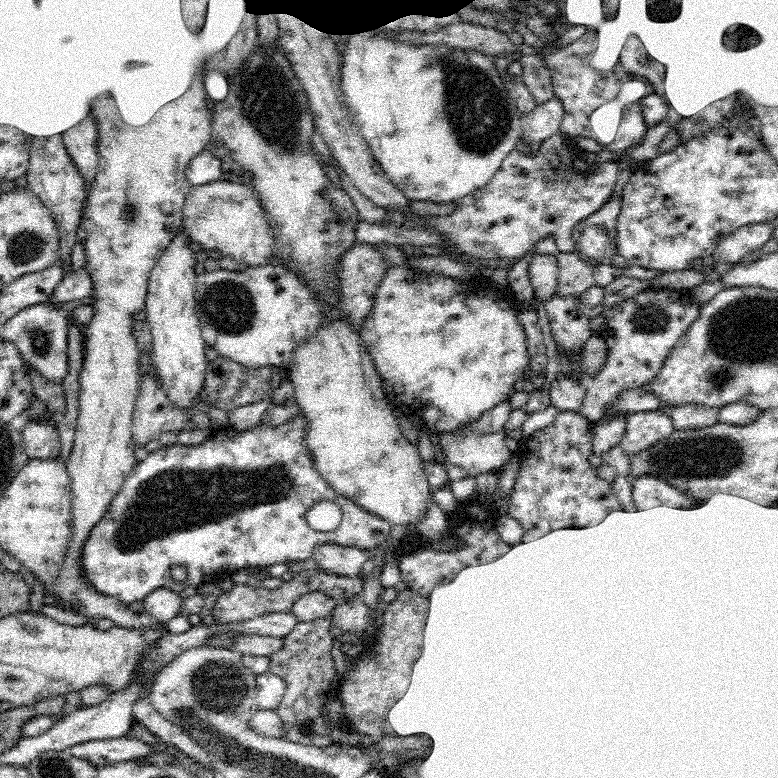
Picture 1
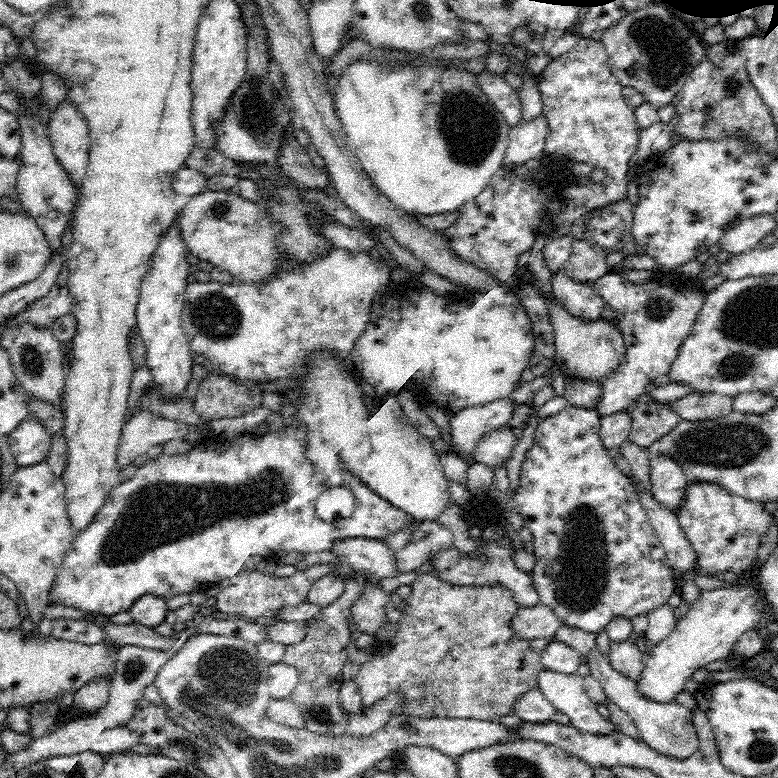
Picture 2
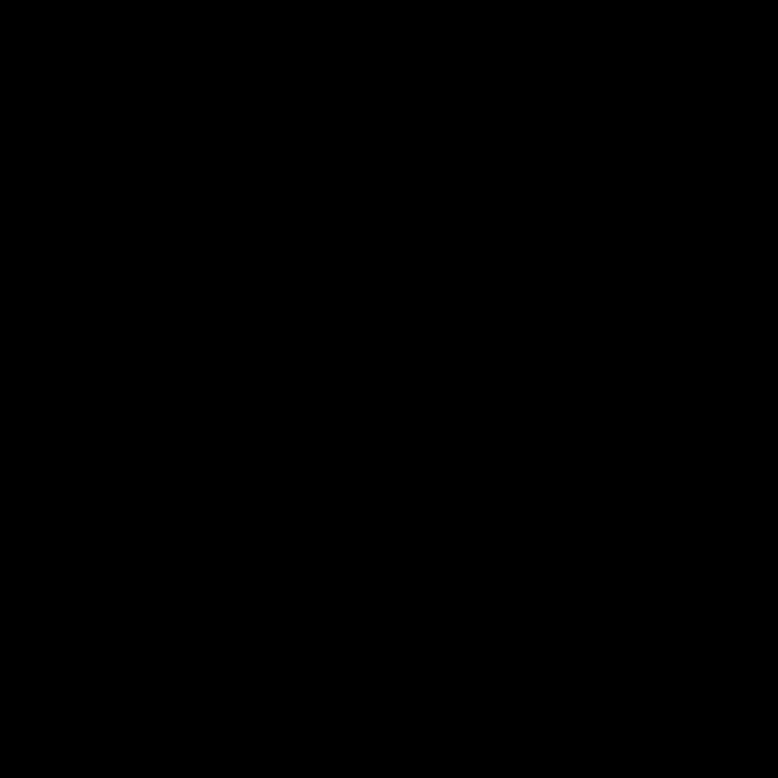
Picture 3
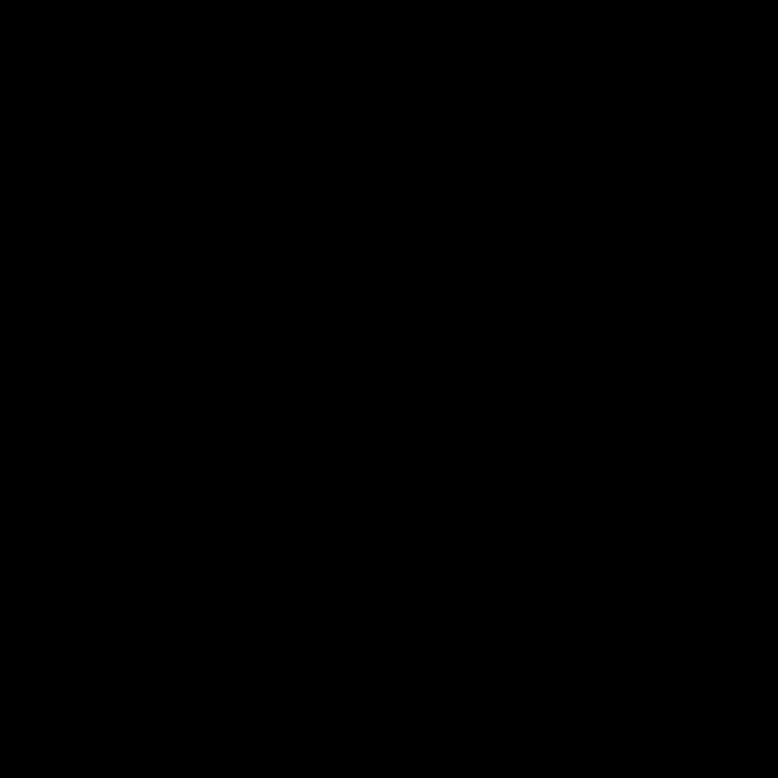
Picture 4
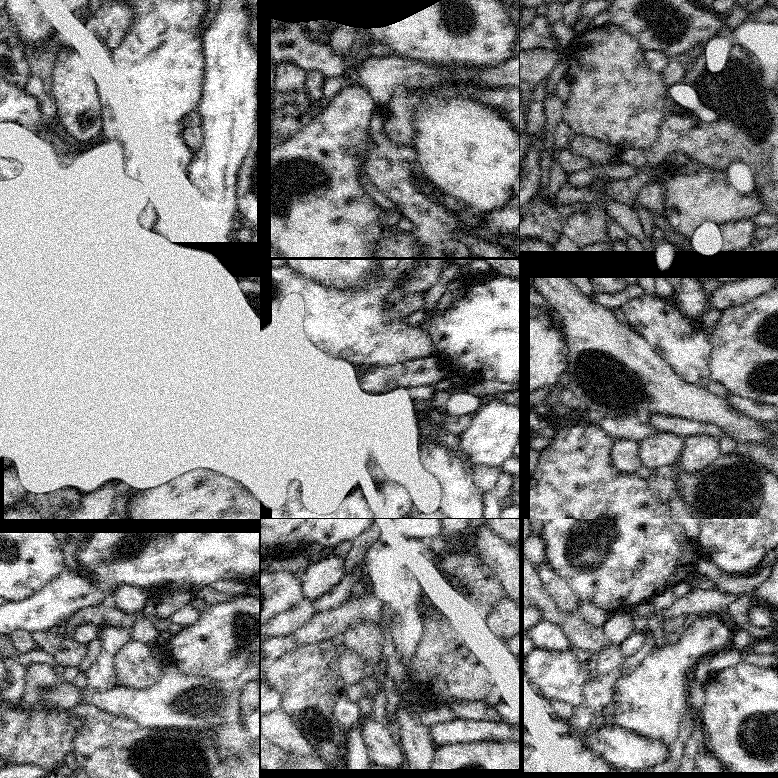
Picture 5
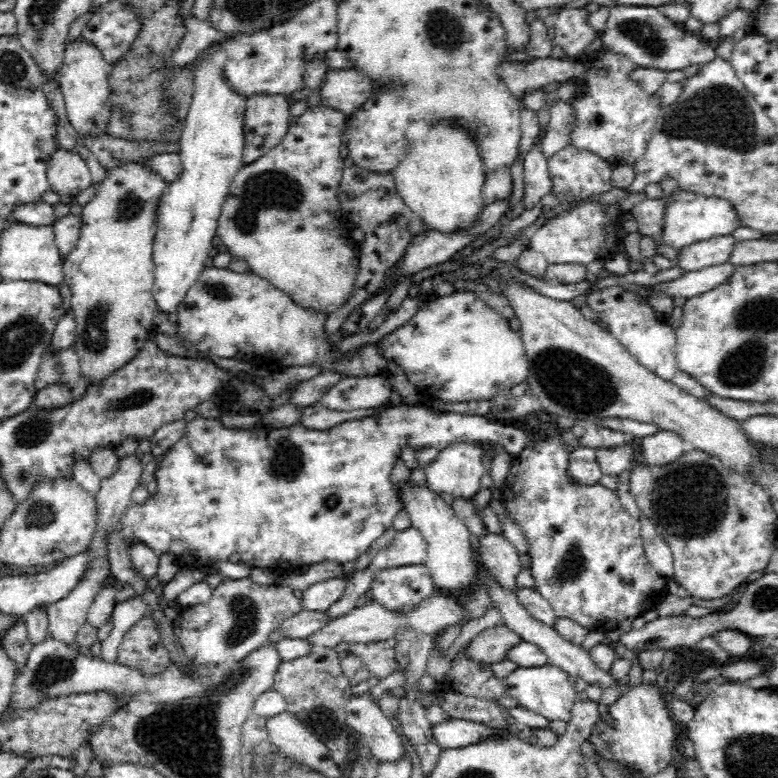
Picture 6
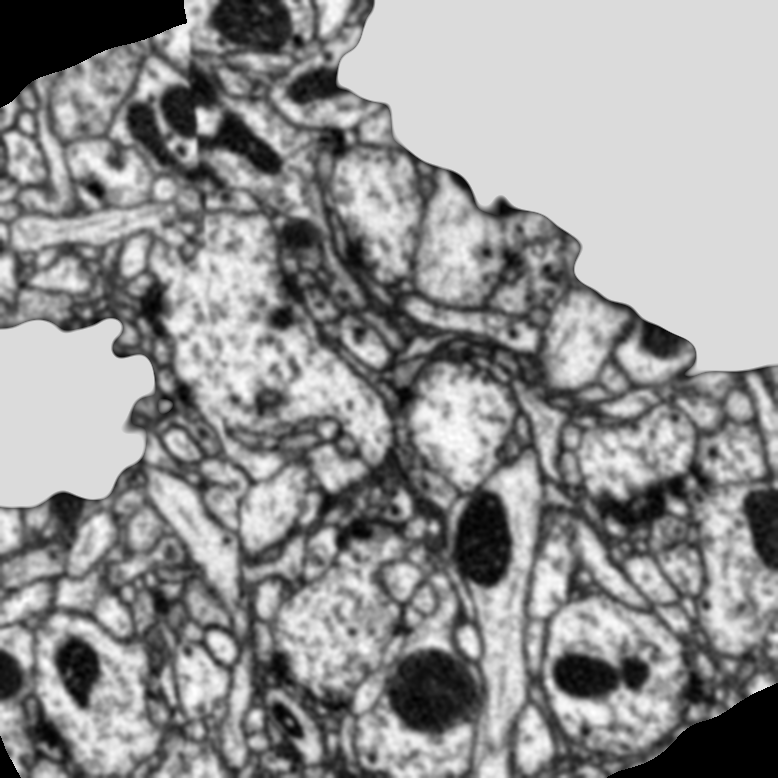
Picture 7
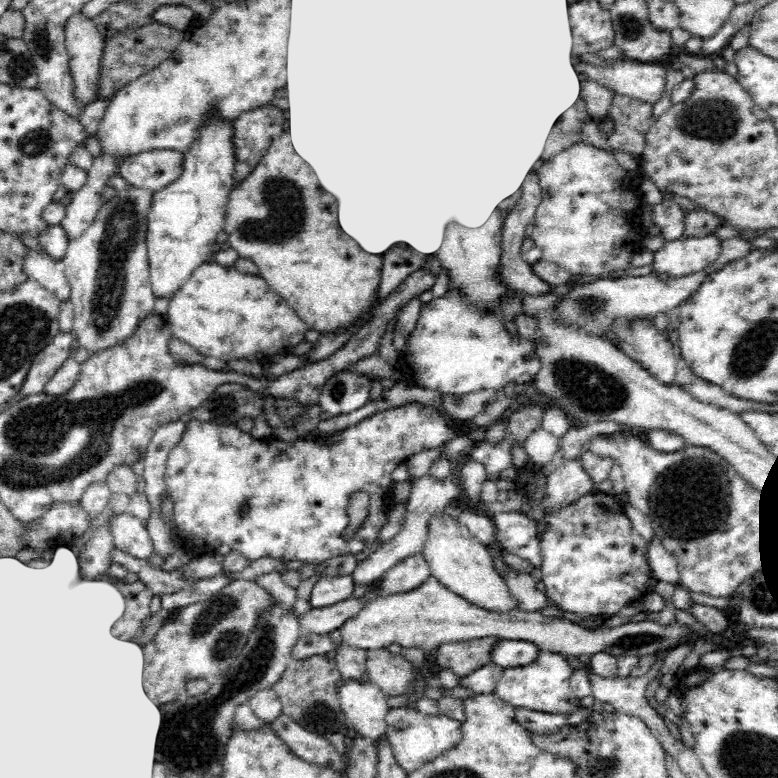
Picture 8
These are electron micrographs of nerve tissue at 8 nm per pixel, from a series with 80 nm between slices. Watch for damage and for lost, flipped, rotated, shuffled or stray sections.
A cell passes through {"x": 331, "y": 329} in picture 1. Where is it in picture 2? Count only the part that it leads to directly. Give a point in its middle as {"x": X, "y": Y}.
{"x": 373, "y": 439}

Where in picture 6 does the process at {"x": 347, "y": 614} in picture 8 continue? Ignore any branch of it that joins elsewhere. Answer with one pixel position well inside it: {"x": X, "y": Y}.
{"x": 304, "y": 624}

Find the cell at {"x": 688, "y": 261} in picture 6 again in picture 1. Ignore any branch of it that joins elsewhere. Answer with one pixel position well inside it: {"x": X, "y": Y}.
{"x": 731, "y": 250}

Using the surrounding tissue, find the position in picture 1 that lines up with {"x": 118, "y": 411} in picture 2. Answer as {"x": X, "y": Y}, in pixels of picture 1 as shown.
{"x": 129, "y": 399}

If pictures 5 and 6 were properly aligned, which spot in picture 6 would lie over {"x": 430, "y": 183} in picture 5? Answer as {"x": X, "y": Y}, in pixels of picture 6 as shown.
{"x": 393, "y": 194}

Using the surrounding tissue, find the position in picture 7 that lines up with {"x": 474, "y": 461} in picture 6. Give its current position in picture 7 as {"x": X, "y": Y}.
{"x": 364, "y": 483}

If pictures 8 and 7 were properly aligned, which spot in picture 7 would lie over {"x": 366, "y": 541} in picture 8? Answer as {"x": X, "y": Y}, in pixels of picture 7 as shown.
{"x": 242, "y": 425}

